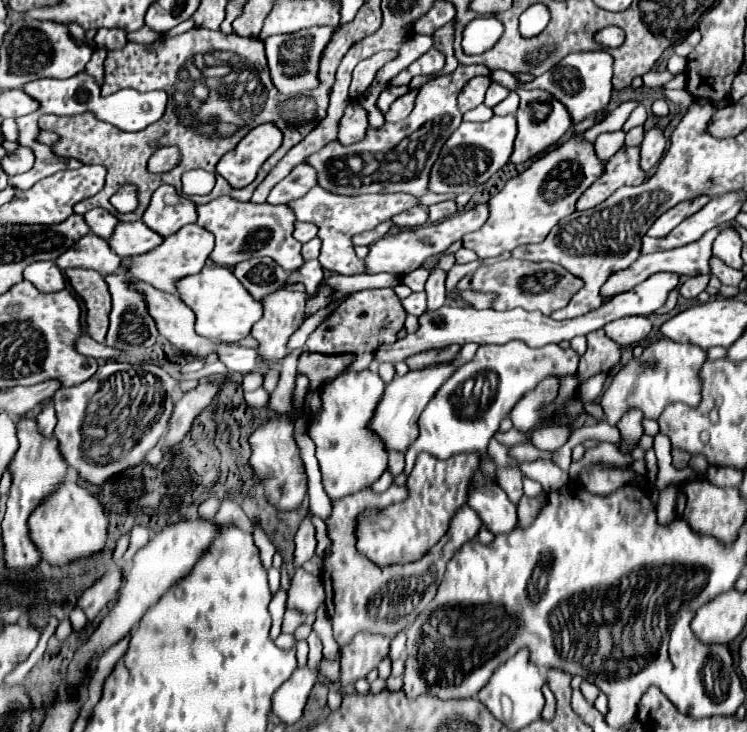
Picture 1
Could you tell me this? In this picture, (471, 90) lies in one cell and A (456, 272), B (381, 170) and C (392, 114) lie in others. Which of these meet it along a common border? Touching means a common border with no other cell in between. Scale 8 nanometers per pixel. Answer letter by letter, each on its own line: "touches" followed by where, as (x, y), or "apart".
A: apart
B: touches (462, 88)
C: apart

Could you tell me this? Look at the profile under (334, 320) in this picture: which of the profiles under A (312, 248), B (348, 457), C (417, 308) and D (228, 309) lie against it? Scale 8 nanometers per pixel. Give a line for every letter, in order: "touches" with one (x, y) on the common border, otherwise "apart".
A: apart
B: touches (359, 370)
C: touches (404, 308)
D: apart

